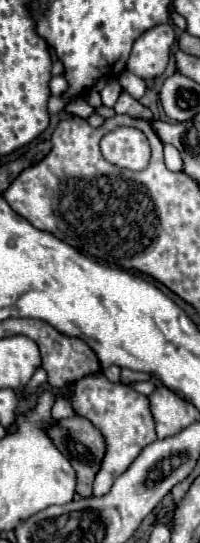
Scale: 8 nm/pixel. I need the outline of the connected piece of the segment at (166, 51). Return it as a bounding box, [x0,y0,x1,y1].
[126,23,174,79]

